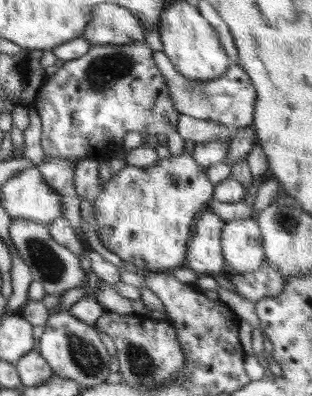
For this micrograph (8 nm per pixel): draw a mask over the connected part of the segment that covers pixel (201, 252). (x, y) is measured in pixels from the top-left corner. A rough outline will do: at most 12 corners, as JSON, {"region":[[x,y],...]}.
{"region":[[210,210],[195,221],[185,261],[196,274],[227,269],[225,221]]}

